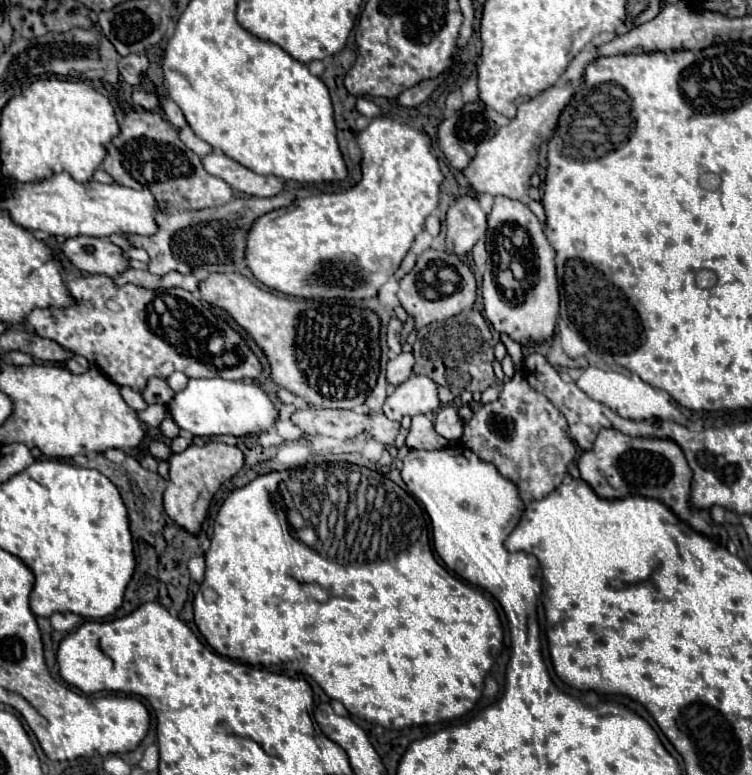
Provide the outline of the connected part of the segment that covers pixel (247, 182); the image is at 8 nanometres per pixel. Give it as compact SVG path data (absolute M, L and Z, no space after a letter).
M220 151L204 155L202 165L210 175L214 175L218 179L224 179L232 189L236 189L240 193L246 193L246 195L272 197L272 195L282 191L282 181L278 183L276 177L258 175L258 173L246 169L244 165L232 161L230 157L226 157Z

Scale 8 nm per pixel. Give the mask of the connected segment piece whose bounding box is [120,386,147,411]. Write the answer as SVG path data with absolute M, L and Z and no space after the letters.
M120 387L120 391L125 402L135 411L141 411L147 407L147 403L144 401L141 394L138 392L133 392L130 387Z

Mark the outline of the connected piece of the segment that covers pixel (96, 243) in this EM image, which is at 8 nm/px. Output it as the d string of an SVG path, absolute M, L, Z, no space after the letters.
M70 237L60 249L72 265L86 273L104 273L112 277L114 273L128 269L128 259L124 253L106 237Z

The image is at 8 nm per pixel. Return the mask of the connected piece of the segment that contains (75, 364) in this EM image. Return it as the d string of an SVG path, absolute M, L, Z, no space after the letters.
M74 355L70 361L66 361L66 367L72 371L72 373L84 373L88 369L88 361L82 357L82 355Z

